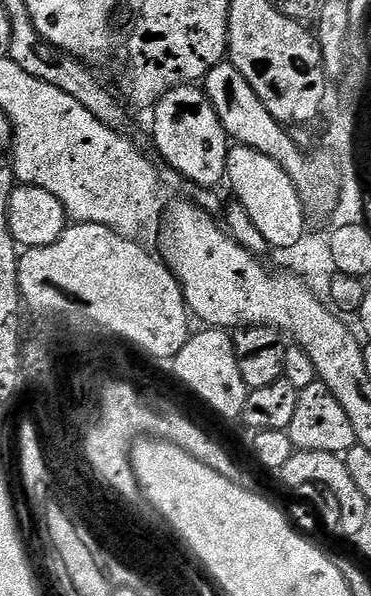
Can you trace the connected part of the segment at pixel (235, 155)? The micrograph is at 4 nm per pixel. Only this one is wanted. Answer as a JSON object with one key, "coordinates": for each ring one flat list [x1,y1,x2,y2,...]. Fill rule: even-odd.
{"coordinates":[[232,144,227,157,226,180,231,183,238,204,242,205,253,221,253,225,268,241,272,250,293,247,303,234,308,232,308,214,303,208,293,179,269,155,253,151,253,147]]}

